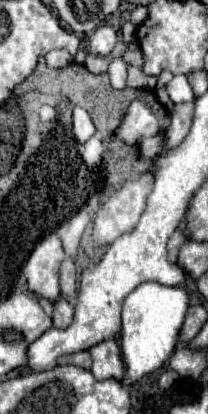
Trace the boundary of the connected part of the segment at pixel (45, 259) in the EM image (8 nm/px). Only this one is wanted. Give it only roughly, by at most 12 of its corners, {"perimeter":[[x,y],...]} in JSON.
{"perimeter":[[59,236],[41,240],[23,266],[29,290],[59,298],[65,250]]}

